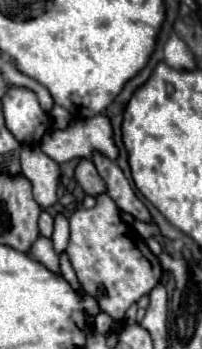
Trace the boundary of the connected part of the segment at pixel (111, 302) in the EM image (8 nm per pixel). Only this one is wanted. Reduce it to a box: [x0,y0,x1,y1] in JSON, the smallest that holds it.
[66,195,162,321]

